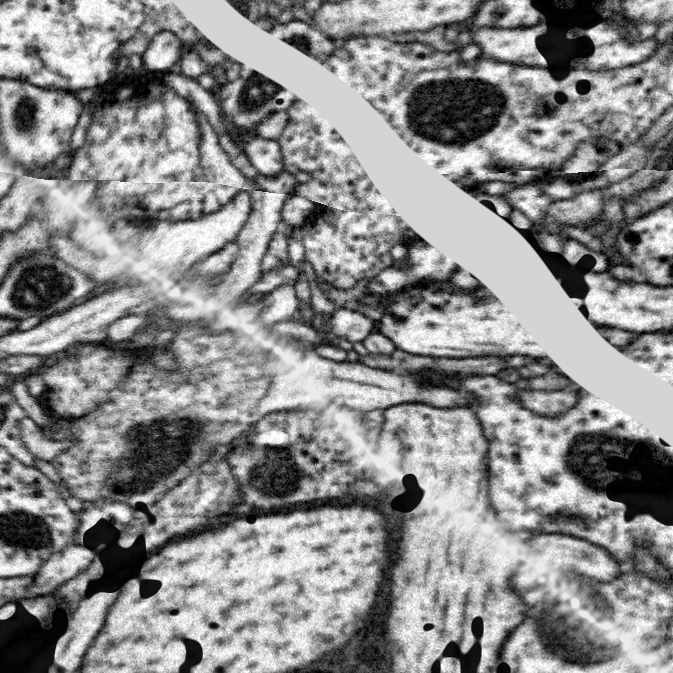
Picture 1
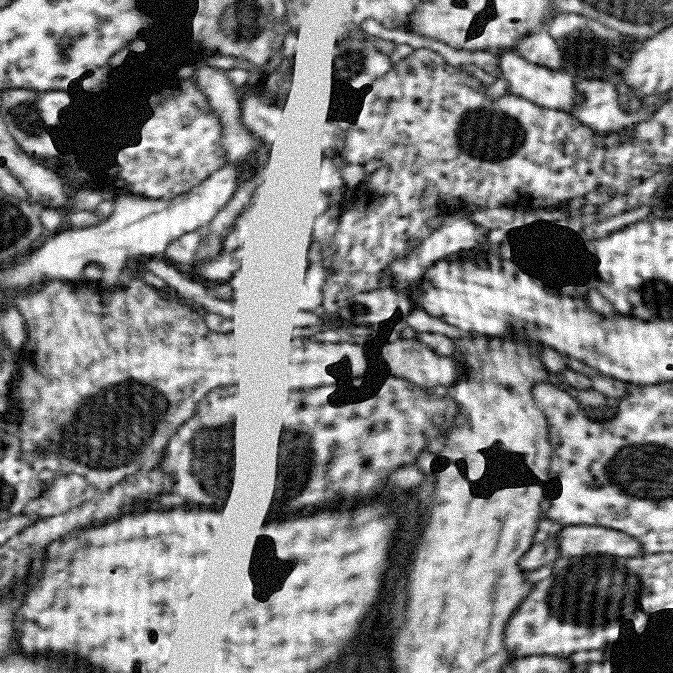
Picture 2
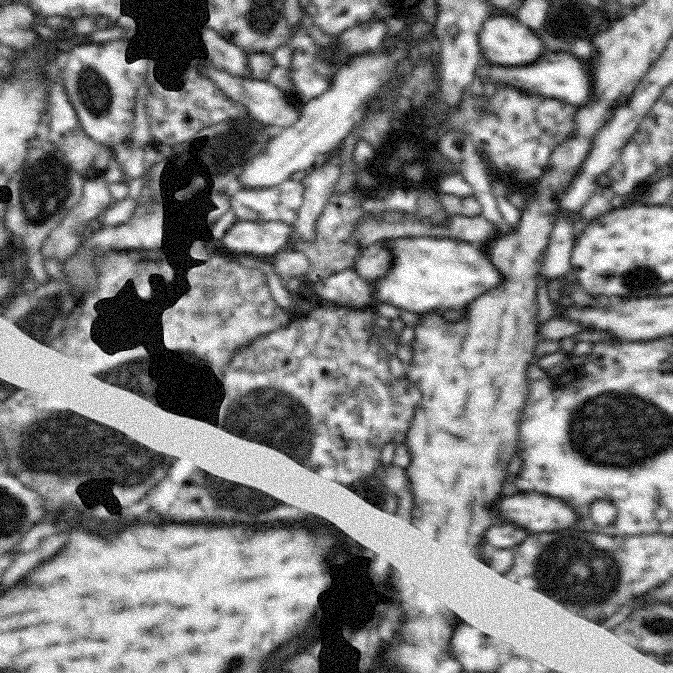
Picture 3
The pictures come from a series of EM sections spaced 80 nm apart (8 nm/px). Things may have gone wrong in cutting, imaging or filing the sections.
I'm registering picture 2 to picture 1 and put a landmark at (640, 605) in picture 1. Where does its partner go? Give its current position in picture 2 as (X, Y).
(670, 584)

